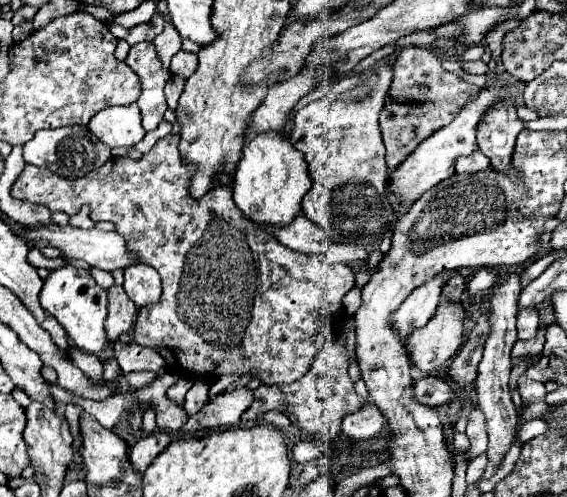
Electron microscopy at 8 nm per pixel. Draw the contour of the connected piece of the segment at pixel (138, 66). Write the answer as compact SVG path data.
M137 43L129 49L129 55L125 63L137 73L141 79L141 95L139 95L139 109L143 117L143 129L153 131L159 121L163 119L163 113L167 109L163 87L171 73L165 73L161 69L161 61L155 55L153 43Z

